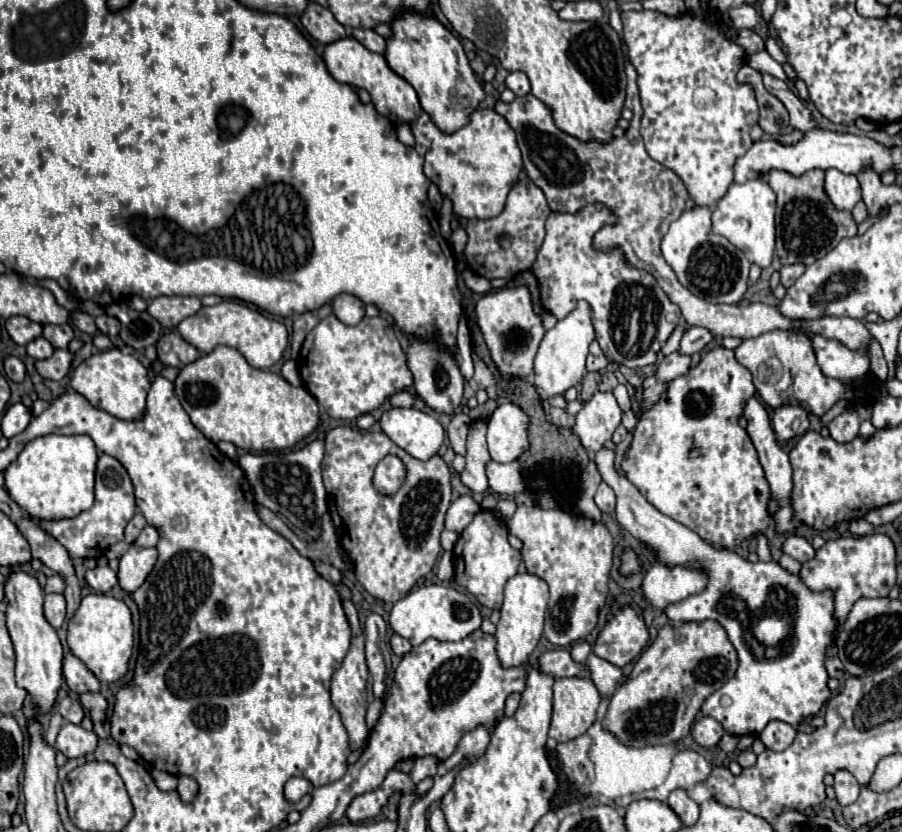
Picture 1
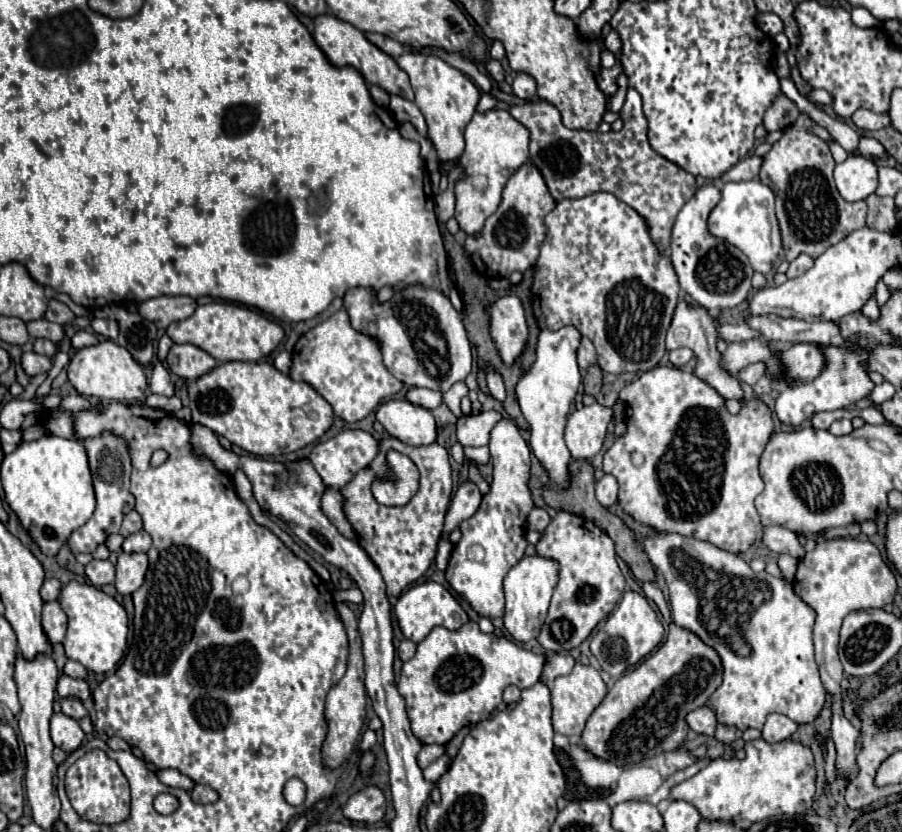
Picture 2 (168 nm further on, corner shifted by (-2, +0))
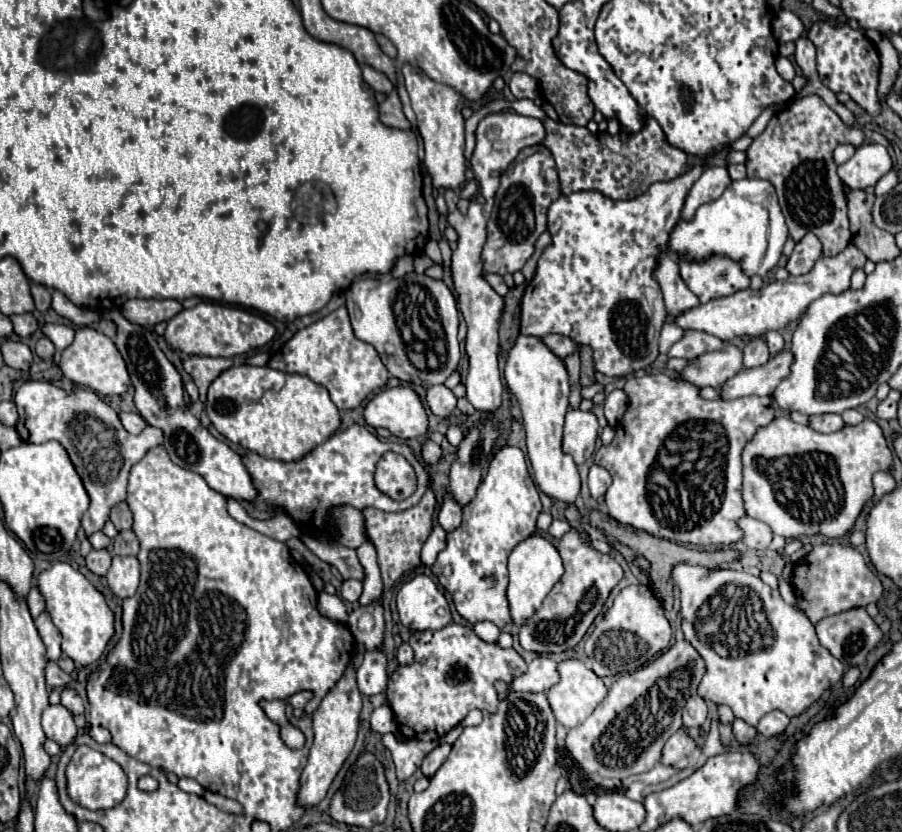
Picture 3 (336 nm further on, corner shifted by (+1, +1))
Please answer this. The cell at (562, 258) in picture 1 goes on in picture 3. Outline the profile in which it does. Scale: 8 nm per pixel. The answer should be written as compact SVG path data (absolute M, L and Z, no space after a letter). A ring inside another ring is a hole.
M696 164L674 180L652 184L644 194L632 200L610 200L600 192L562 194L548 210L552 246L542 250L538 270L530 282L530 300L522 300L520 332L524 336L560 334L568 336L576 346L588 344L594 350L594 368L604 376L628 376L648 368L658 356L658 338L668 316L660 286L652 278L652 272L658 254L666 250L668 234L680 220L692 184L704 170L706 166Z

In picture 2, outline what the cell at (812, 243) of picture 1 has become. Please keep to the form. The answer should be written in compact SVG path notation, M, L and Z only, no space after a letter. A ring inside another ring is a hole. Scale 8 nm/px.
M805 115L785 129L785 135L773 143L771 151L763 157L759 179L769 185L777 197L777 219L783 237L785 259L791 263L797 255L807 253L817 259L825 249L839 243L855 229L863 229L867 217L865 201L847 203L835 189L833 167L835 161L827 143L807 133L813 121Z

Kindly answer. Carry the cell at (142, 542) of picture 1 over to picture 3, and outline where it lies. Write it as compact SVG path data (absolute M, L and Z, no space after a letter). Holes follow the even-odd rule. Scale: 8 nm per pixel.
M132 530L118 532L118 536L112 540L112 550L118 556L136 556L138 554L138 538Z

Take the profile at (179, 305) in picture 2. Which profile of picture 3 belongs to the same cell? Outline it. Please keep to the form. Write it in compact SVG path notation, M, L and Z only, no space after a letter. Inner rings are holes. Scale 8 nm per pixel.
M126 300L122 306L122 314L132 324L154 326L162 320L170 320L182 310L182 304L176 300Z

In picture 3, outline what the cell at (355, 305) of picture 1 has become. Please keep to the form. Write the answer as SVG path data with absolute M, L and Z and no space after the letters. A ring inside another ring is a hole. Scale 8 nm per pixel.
M410 272L390 280L358 280L346 290L346 308L354 334L376 348L384 366L402 382L434 386L458 368L458 308L442 280Z

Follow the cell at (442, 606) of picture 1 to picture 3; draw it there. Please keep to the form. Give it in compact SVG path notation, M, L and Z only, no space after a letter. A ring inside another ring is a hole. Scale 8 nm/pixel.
M418 574L396 594L400 622L410 630L436 630L452 622L450 606L430 576Z

